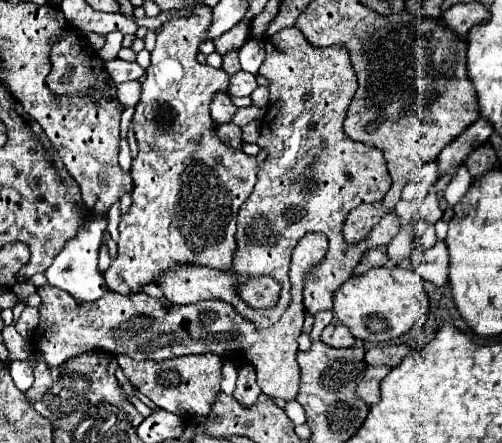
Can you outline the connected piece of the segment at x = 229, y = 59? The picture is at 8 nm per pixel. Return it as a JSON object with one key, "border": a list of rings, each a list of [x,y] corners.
{"border":[[[232,49],[232,51],[228,51],[226,55],[222,55],[222,69],[228,73],[228,75],[234,75],[234,73],[238,73],[240,71],[240,65],[236,65],[238,63],[238,51],[240,49]]]}

